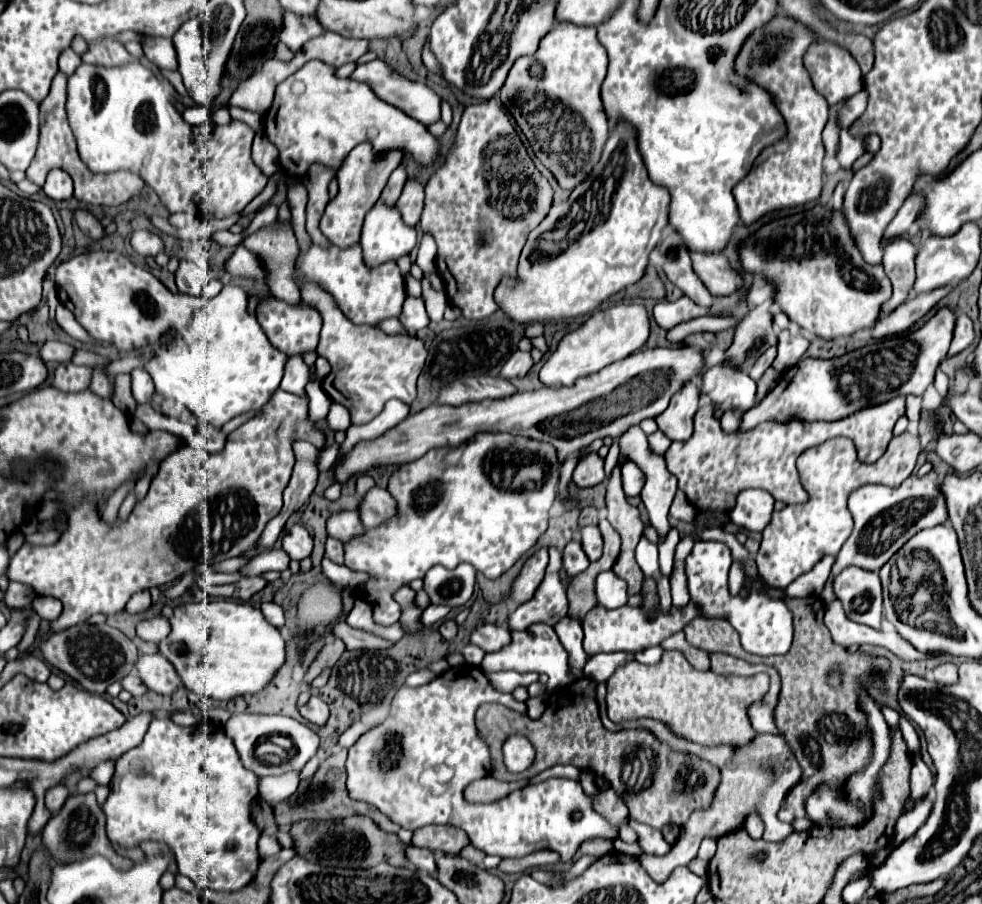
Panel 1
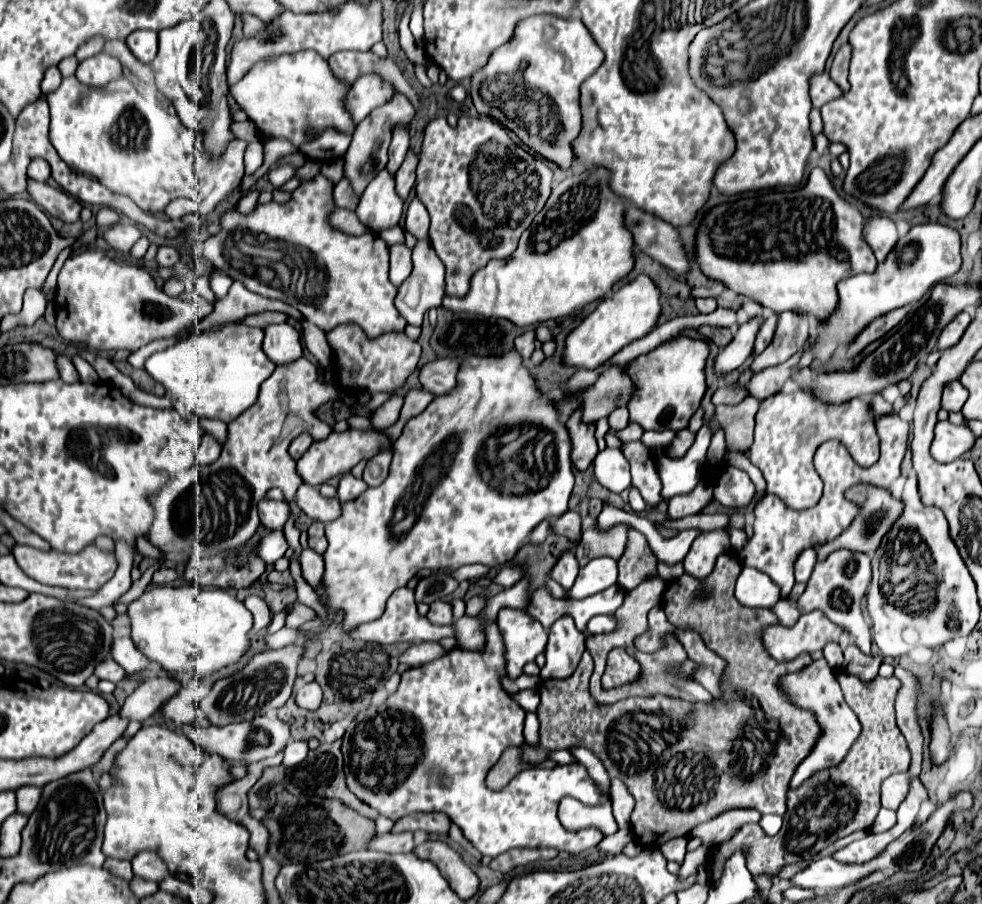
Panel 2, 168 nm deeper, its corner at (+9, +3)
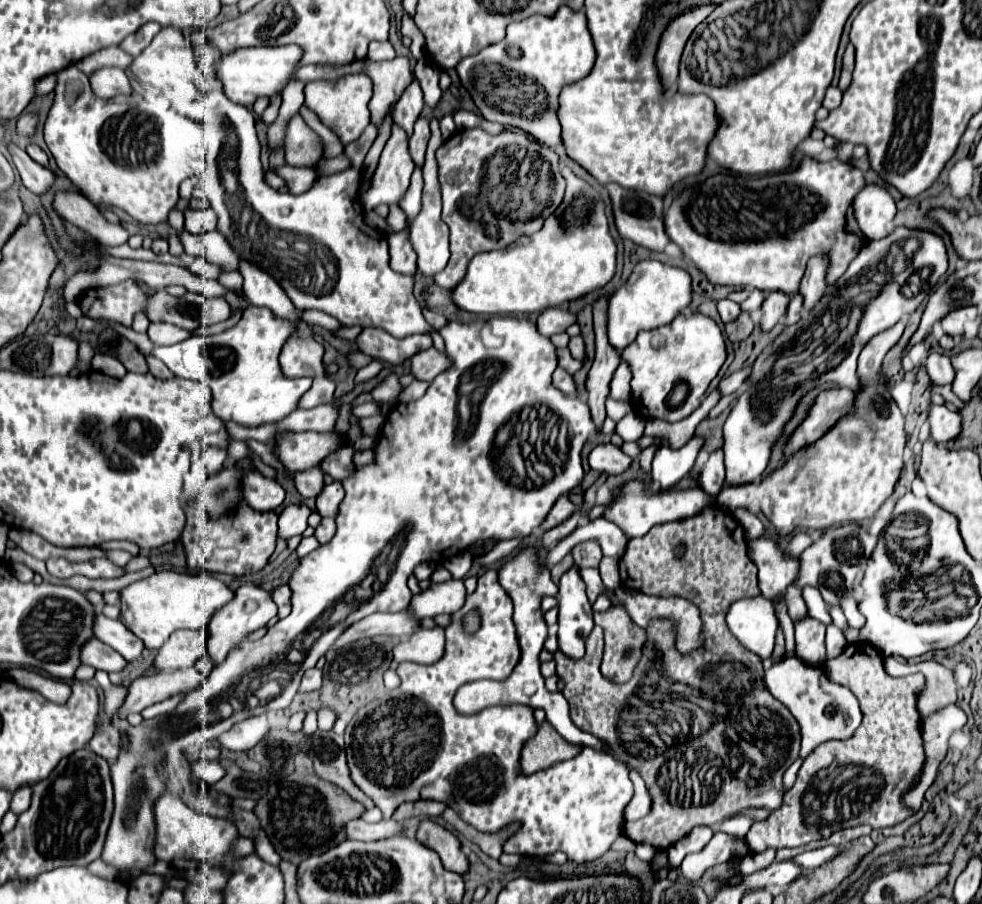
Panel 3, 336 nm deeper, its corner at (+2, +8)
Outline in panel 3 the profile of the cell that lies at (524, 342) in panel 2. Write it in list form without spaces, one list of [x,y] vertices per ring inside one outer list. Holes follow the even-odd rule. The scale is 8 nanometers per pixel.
[[[550,308],[550,310],[544,310],[536,322],[536,328],[542,336],[550,338],[552,334],[560,334],[564,332],[570,324],[576,322],[576,316],[570,314],[568,310],[562,310],[562,308]]]

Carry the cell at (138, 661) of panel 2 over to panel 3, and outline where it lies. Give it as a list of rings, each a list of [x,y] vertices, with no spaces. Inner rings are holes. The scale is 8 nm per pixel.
[[[100,612],[96,614],[94,636],[120,652],[128,662],[136,660],[144,650],[144,642],[140,642],[120,620],[110,620]]]

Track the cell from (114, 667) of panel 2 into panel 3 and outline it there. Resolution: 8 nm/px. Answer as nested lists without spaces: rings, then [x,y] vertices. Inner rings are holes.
[[[92,638],[90,642],[86,642],[86,646],[80,652],[80,660],[82,664],[88,664],[104,672],[120,672],[128,664],[120,654],[116,654],[116,650],[112,650],[110,646],[104,646],[98,638]]]

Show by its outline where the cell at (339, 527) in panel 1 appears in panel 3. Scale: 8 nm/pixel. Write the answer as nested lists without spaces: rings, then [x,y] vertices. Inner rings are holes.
[[[320,468],[300,472],[294,476],[294,486],[302,498],[316,498],[324,490],[324,472]]]

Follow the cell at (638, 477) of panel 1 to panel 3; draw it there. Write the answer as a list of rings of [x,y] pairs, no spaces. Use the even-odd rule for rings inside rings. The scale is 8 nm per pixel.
[[[600,444],[590,452],[588,464],[594,472],[600,472],[600,474],[604,472],[608,476],[616,476],[616,474],[624,474],[628,470],[628,466],[632,466],[632,458],[626,456],[620,446]]]

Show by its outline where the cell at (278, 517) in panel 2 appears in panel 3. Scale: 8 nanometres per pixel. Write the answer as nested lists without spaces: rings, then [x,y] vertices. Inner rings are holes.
[[[258,470],[244,474],[244,498],[248,506],[260,512],[274,512],[280,510],[284,504],[284,488],[270,480],[264,478]]]

